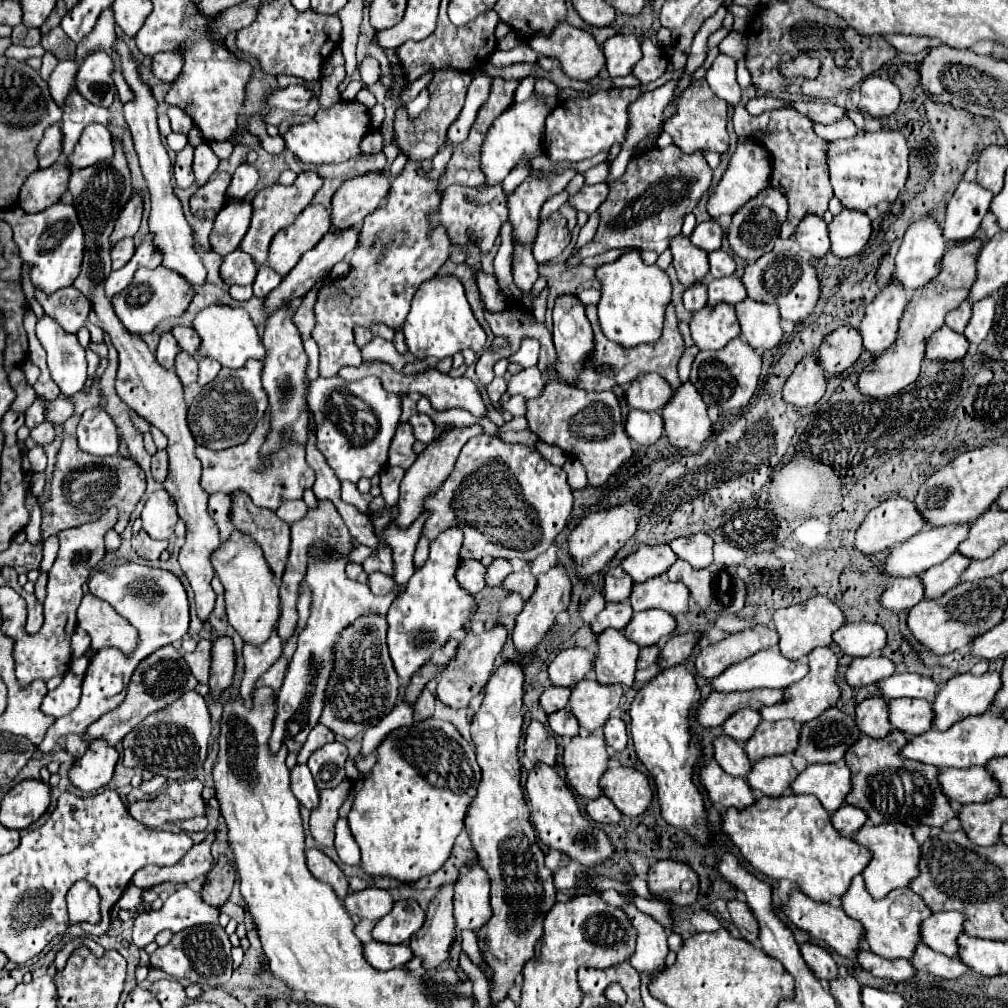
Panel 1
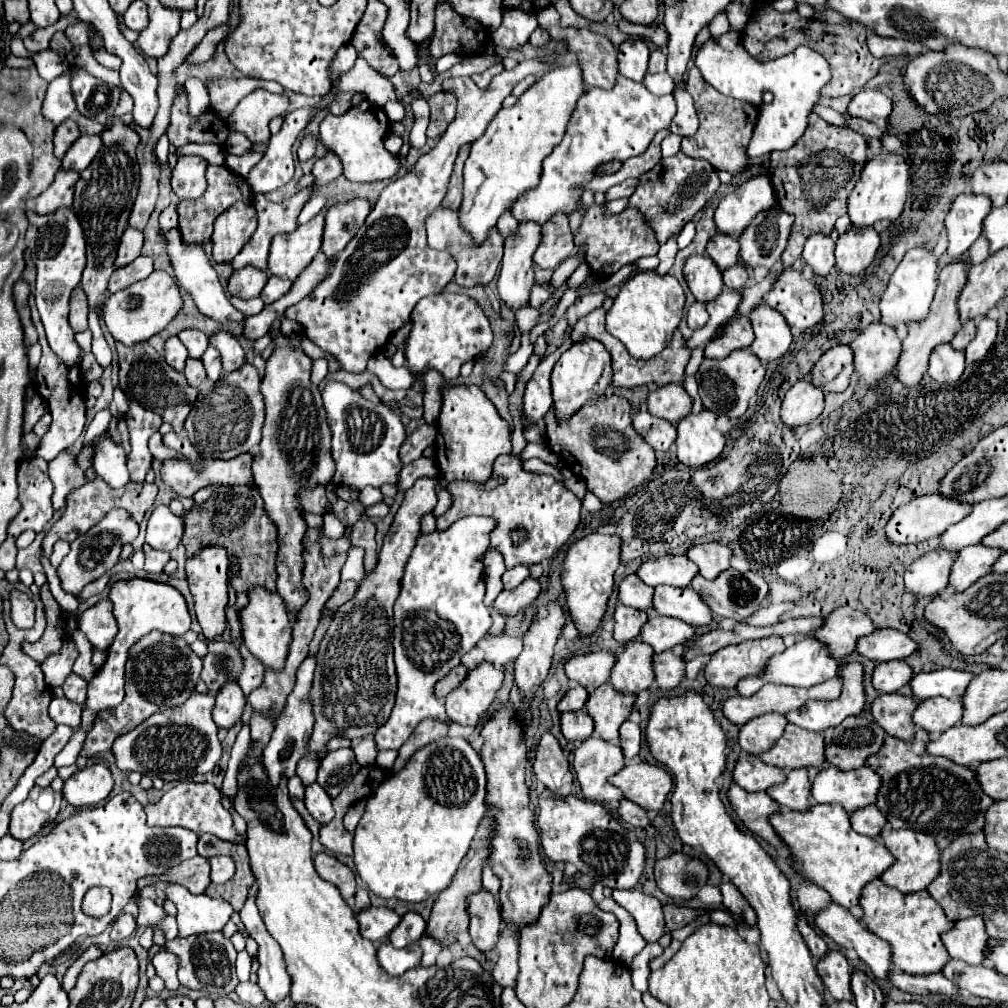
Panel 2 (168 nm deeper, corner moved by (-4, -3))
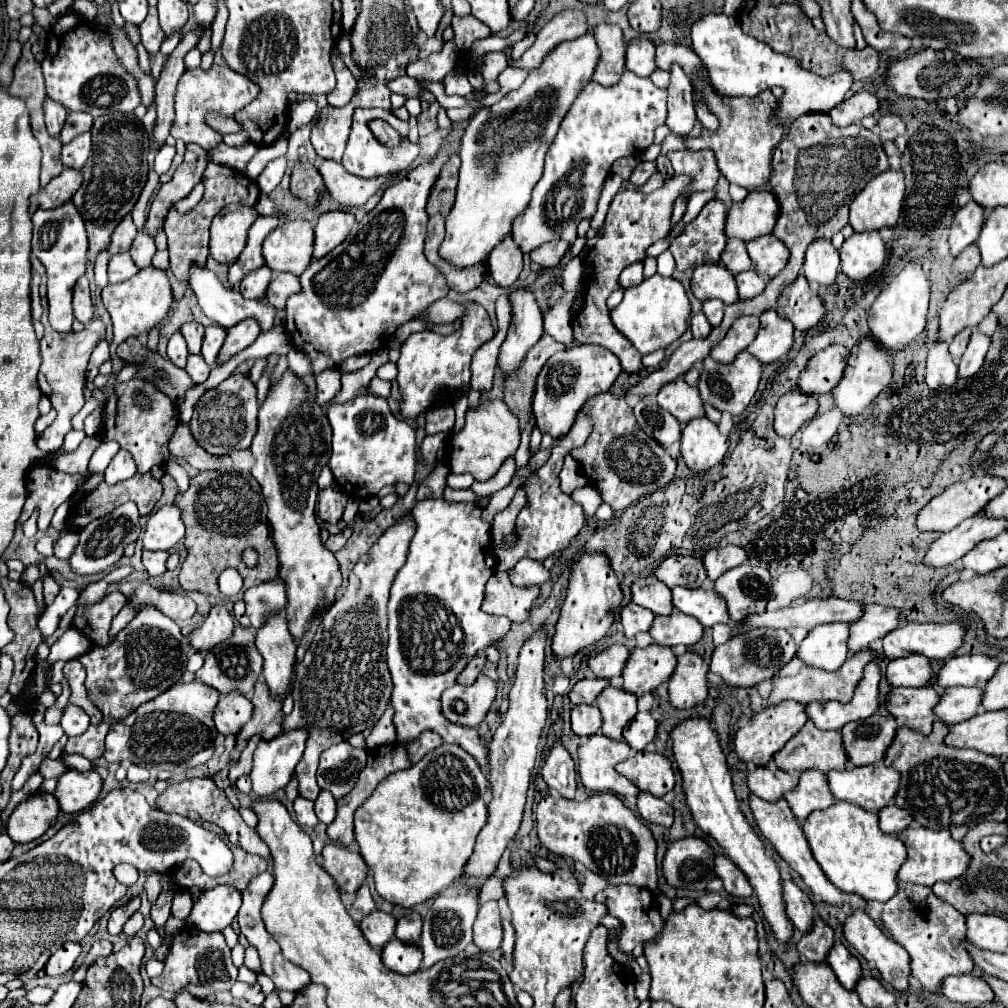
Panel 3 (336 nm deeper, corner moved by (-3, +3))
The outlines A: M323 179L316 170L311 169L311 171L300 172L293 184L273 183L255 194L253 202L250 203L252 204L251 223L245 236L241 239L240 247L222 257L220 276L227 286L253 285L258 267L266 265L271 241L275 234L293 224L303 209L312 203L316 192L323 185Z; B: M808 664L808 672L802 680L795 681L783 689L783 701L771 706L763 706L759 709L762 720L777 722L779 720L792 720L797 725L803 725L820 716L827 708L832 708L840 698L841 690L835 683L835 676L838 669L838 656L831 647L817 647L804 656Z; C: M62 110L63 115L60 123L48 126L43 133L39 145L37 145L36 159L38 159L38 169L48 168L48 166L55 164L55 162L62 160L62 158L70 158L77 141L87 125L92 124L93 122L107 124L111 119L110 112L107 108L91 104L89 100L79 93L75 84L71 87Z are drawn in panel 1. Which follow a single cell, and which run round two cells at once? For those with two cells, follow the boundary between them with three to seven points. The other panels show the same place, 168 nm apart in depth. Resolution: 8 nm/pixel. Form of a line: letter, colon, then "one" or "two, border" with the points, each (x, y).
A: two, border (239, 249), (245, 251), (258, 266)
B: one
C: two, border (59, 124), (61, 154), (63, 157)

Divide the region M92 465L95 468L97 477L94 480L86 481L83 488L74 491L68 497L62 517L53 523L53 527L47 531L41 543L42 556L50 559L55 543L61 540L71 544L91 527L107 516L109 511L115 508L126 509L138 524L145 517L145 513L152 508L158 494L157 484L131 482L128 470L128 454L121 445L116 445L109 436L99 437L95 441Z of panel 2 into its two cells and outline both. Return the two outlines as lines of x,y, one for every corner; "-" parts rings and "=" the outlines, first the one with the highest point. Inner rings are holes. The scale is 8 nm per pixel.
109,436
95,441
92,465
96,475
109,487
119,489
131,483
128,470
128,454
121,445
116,445
=
98,476
92,481
86,481
83,488
79,488
79,490
70,494
66,501
66,506
64,506
65,510
62,517
59,521
57,520
56,523
53,523
53,527
46,532
47,534
42,541
43,543
41,543
42,556
50,559
55,543
63,540
67,544
71,544
80,535
90,531
91,527
97,525
99,521
107,516
109,511
115,508
126,509
134,521
138,524
141,523
145,517
145,513
149,509
154,508
153,504
155,503
157,494
157,484
131,482
126,487
113,489
105,484

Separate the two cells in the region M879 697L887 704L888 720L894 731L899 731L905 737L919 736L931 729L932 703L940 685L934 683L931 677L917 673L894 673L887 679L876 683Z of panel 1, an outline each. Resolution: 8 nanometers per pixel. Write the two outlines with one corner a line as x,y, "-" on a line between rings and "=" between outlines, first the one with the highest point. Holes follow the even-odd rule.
894,673
876,683
879,697
885,701
893,698
934,699
940,685
931,677
917,673
=
893,698
886,701
888,720
905,737
919,736
931,729
932,703
928,699

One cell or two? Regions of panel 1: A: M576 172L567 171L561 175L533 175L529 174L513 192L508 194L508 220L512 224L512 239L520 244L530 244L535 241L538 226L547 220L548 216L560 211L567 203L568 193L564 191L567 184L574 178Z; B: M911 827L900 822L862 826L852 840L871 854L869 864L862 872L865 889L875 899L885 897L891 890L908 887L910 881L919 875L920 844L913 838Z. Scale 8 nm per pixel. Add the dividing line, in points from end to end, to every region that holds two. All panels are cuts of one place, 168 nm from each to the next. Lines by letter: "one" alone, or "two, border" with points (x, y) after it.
A: two, border (563, 191), (553, 195), (542, 205), (538, 211), (537, 218), (539, 223)
B: one

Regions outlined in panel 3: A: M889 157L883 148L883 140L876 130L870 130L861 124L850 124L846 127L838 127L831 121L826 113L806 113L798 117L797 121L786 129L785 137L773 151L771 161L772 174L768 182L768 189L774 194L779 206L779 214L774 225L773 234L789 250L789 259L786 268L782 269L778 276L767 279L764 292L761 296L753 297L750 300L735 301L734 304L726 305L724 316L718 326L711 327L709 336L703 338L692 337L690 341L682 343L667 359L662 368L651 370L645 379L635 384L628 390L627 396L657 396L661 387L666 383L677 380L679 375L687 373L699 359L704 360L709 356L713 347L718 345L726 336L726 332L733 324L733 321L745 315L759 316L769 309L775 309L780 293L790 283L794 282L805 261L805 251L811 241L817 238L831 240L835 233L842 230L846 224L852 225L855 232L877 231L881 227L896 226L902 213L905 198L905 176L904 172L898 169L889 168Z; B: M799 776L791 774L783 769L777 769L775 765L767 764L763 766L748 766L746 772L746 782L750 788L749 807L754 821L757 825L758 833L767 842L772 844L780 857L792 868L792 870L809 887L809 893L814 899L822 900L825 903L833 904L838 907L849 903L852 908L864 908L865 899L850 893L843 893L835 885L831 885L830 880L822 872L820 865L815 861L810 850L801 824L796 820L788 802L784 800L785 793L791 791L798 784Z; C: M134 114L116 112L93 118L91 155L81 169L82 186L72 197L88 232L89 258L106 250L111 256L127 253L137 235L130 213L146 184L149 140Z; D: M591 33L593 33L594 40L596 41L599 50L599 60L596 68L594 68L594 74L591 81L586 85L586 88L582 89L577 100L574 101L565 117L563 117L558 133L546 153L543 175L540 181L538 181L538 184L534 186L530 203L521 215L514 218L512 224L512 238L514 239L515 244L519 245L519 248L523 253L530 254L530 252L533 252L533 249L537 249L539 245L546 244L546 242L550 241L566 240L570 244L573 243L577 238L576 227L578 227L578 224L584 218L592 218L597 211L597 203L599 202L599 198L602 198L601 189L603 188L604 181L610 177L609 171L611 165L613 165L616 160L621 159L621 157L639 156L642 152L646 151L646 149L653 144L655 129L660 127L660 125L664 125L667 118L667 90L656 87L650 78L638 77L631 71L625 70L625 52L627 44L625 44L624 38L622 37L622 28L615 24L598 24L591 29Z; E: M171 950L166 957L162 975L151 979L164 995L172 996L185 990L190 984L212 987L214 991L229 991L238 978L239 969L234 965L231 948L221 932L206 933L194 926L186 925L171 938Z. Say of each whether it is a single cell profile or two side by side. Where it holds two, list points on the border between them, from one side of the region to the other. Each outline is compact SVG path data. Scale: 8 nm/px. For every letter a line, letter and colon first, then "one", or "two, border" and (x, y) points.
A: two, border (889, 168), (879, 172), (849, 203), (849, 223)
B: two, border (751, 794), (756, 794), (770, 801), (782, 798)
C: two, border (129, 214), (113, 229), (107, 249)
D: two, border (625, 70), (617, 81), (610, 86), (604, 86), (599, 82), (591, 80)
E: one

